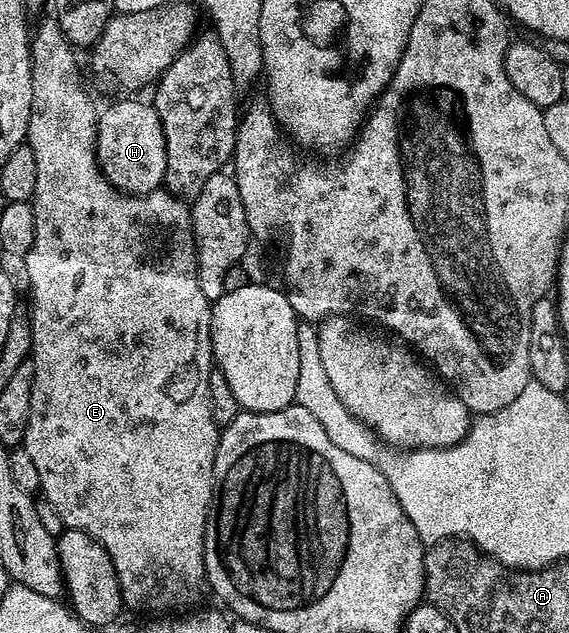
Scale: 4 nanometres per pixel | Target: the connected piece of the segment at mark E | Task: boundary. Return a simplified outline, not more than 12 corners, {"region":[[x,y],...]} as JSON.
{"region":[[31,32],[21,447],[135,612],[208,595],[191,210]]}

